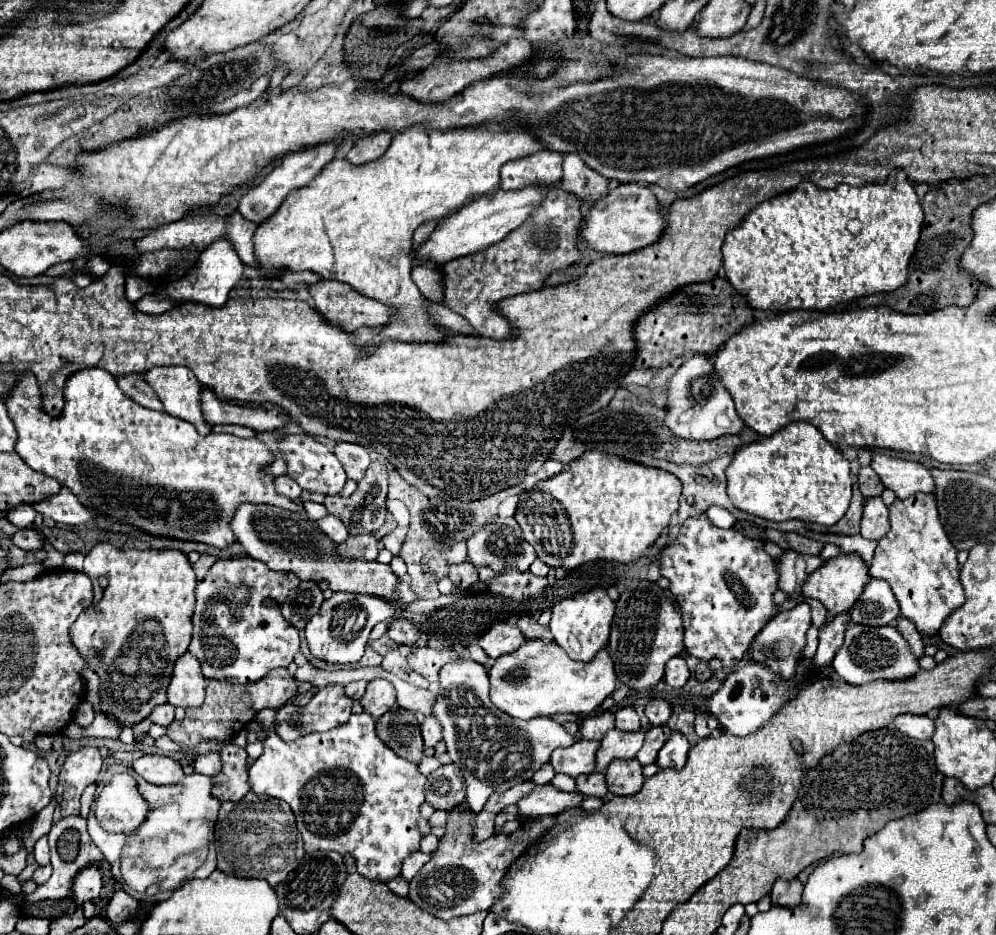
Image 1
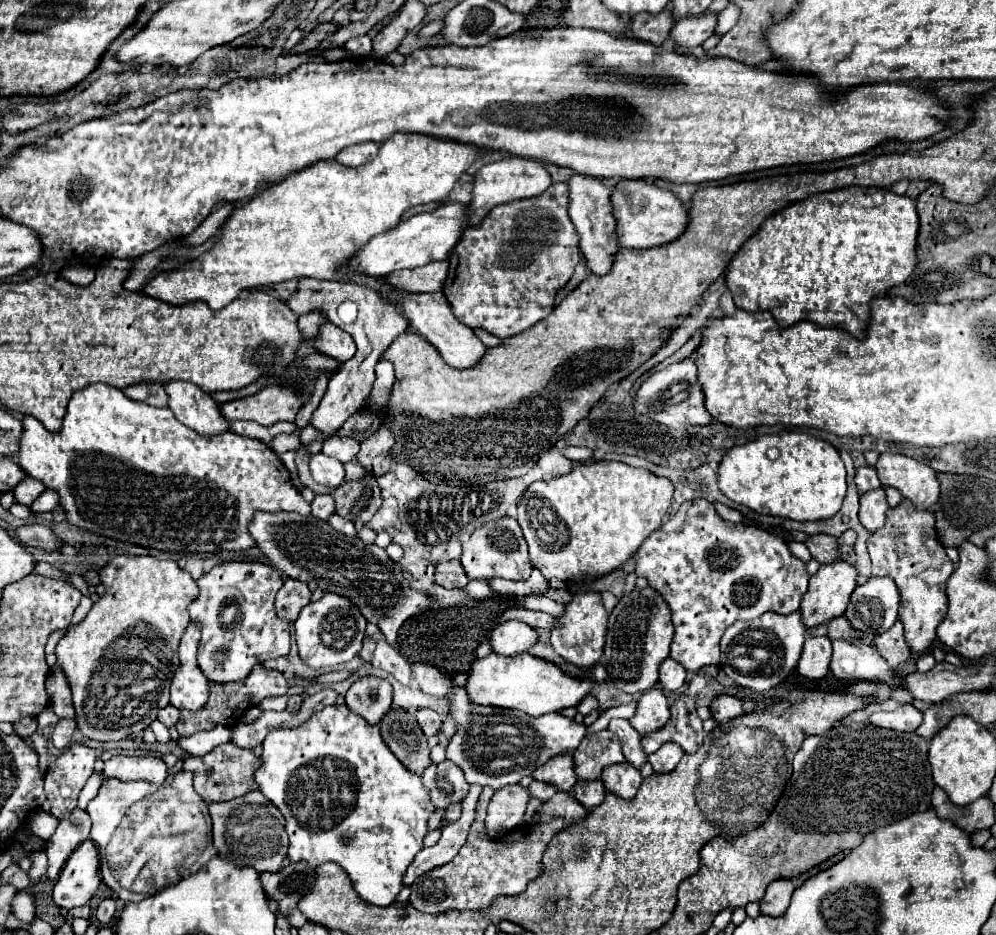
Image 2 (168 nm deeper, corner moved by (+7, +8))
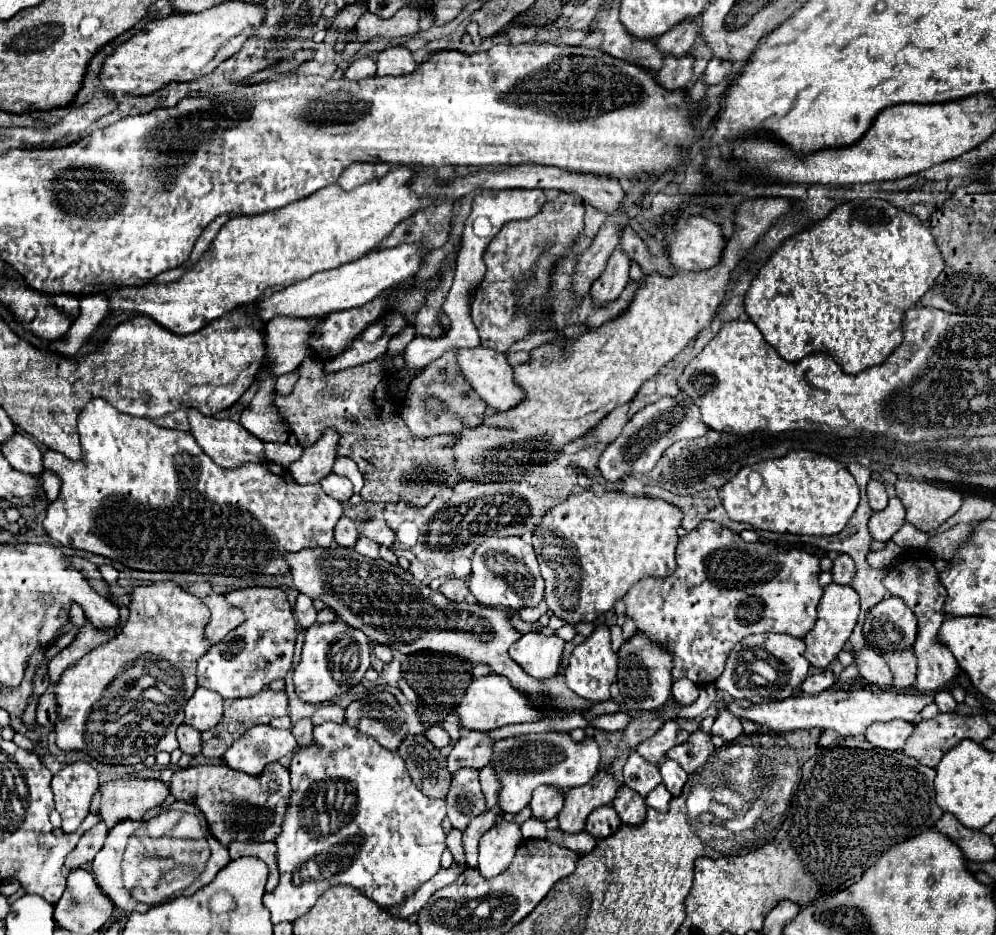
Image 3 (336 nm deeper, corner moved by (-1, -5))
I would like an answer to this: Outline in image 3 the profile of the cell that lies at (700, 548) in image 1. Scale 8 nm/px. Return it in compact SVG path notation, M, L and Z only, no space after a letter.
M704 520L702 524L698 524L698 528L694 528L692 532L688 532L686 536L680 538L678 542L678 548L676 548L676 572L672 576L666 576L666 578L656 578L656 576L646 576L642 578L636 586L630 588L630 592L624 596L624 602L626 602L626 614L630 618L636 620L636 626L640 632L648 634L654 642L666 646L672 656L674 656L674 668L672 668L672 676L674 680L678 678L690 678L694 680L694 684L712 684L724 670L724 662L726 662L726 656L728 652L732 650L732 646L746 638L748 634L758 634L758 632L786 632L790 636L796 636L796 638L804 638L806 632L812 628L812 624L816 622L816 606L822 598L822 588L818 584L818 572L820 572L820 566L818 566L818 558L808 554L808 552L802 552L802 550L782 550L782 548L776 548L774 544L770 542L756 542L756 544L750 544L750 542L744 542L736 532L724 528L722 524L716 524L712 520Z

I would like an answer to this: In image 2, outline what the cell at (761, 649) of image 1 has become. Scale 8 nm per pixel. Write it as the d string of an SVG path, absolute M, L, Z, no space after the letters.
M794 611L790 615L764 613L762 617L756 619L736 621L724 631L720 639L720 651L722 651L720 669L740 687L758 693L768 691L780 685L796 669L804 637L806 629L800 623L800 611Z

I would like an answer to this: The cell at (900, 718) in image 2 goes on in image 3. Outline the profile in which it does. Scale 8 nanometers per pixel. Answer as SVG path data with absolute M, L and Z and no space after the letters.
M892 720L892 722L886 722L886 724L872 724L872 726L868 726L864 736L876 748L902 750L906 740L908 740L908 736L912 736L914 728L916 726L912 722Z

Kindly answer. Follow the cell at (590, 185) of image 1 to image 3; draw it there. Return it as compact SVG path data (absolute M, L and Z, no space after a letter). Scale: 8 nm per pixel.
M614 250L606 262L604 272L596 278L596 282L590 288L590 294L596 304L616 300L624 286L628 284L628 272L630 272L630 258L624 250Z

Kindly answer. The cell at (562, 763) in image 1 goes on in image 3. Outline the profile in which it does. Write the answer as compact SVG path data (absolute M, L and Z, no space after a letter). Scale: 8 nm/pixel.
M540 786L534 790L532 796L532 816L550 820L560 814L564 808L564 790L554 788L554 786Z

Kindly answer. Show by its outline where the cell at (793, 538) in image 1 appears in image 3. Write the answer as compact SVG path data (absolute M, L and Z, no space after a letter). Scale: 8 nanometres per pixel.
M840 554L838 558L834 558L834 566L832 566L832 576L836 584L850 584L854 578L854 564L852 558L848 558L846 554Z

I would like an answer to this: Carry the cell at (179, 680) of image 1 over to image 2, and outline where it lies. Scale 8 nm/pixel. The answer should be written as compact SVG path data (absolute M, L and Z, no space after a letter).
M190 621L182 639L180 639L180 661L182 665L176 669L172 685L170 685L170 703L176 709L198 711L208 701L208 679L196 665L196 649L200 639L200 625Z

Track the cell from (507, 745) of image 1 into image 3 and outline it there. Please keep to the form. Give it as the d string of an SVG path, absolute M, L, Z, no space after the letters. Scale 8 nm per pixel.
M568 732L520 734L518 738L504 738L494 742L490 764L494 766L500 782L498 806L504 812L518 814L530 802L534 788L542 784L568 790L590 782L600 766L600 746L594 736L586 736L584 740L576 742Z

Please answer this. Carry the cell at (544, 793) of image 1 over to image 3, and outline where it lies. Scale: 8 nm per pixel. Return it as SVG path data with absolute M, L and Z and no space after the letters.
M502 820L500 824L492 826L480 838L480 856L478 856L480 874L484 878L492 878L504 872L510 866L512 856L516 854L522 840L524 838L518 822Z

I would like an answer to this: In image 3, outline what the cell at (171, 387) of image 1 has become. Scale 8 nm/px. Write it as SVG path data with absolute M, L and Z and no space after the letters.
M188 408L190 432L196 438L198 446L218 464L218 466L240 466L244 462L264 462L264 446L262 440L252 436L242 424L234 420L216 420L214 416L200 414L198 408Z

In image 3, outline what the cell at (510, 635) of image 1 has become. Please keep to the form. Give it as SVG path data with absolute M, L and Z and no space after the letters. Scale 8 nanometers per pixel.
M540 632L522 634L510 646L510 658L522 666L522 670L532 678L550 678L560 670L564 640L558 636L544 636Z

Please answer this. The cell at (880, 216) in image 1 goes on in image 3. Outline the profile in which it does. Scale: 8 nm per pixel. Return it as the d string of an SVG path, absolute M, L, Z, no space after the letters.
M852 200L852 204L842 204L838 208L834 208L824 220L814 222L808 230L786 238L774 252L772 256L766 260L766 264L758 270L758 274L754 276L746 298L744 298L744 308L748 318L758 326L758 330L764 334L766 342L772 344L776 348L776 352L788 360L788 362L796 362L800 358L804 358L810 352L828 352L834 356L834 360L842 366L844 372L848 374L858 374L862 370L866 370L868 366L876 366L880 364L902 340L902 316L904 310L916 306L916 302L924 296L924 292L934 284L934 280L938 278L938 274L944 268L944 260L940 256L940 250L934 246L934 238L930 234L928 228L922 226L922 222L918 220L918 216L908 214L904 210L894 208L892 204L884 202L884 200Z

